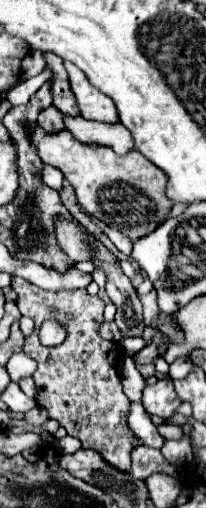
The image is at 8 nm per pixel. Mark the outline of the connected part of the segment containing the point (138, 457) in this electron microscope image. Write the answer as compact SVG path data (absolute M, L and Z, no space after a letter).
M136 446L136 450L132 450L132 476L146 480L150 474L154 472L166 472L166 474L176 474L176 466L168 464L164 460L164 456L160 454L160 450L148 448L148 446Z

